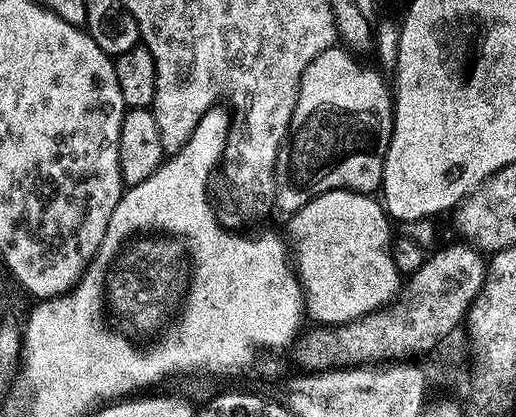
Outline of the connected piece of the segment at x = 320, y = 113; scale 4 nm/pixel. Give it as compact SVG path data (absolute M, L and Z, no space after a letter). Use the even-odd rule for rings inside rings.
M344 47L325 49L301 76L289 134L275 167L276 208L292 215L311 199L336 189L376 194L381 188L383 163L393 134L391 89L379 74L363 69Z

